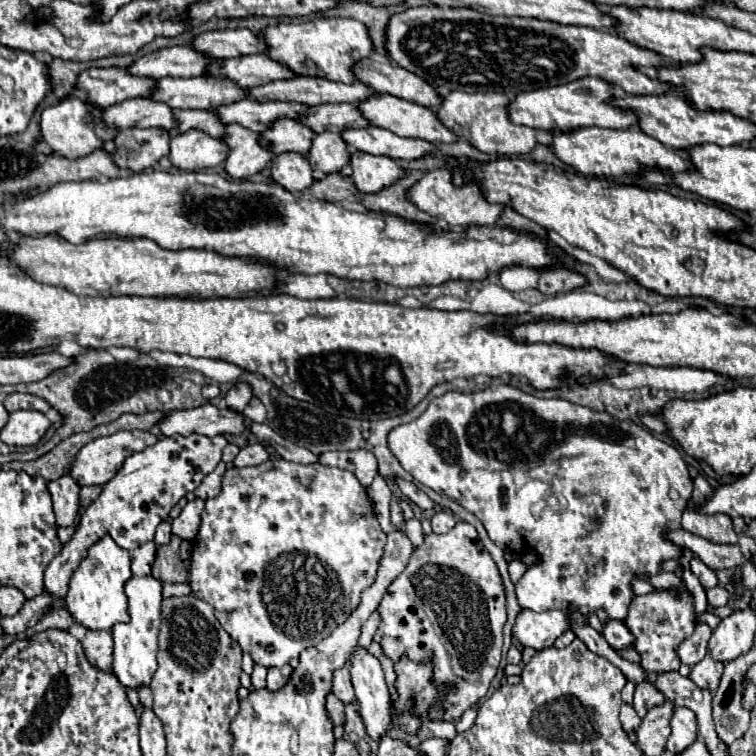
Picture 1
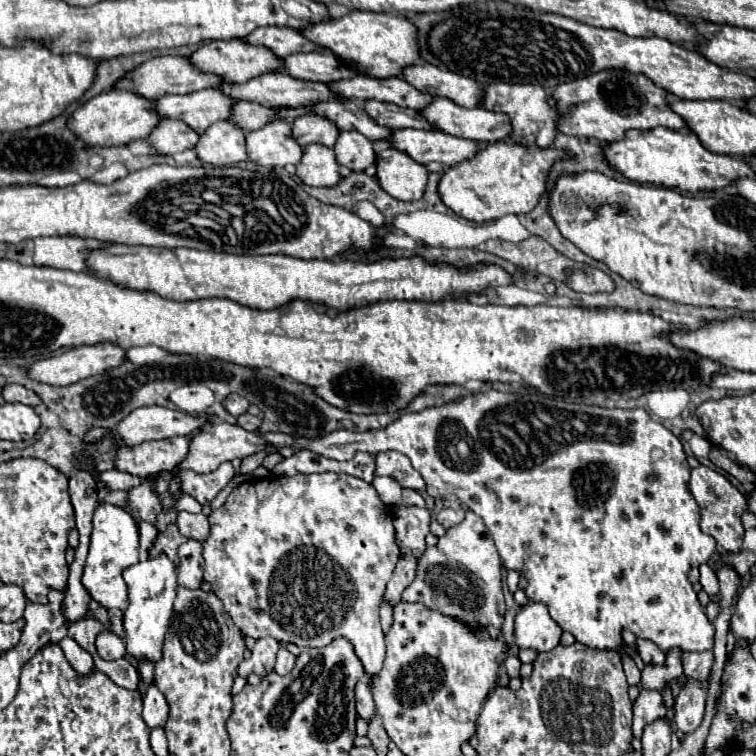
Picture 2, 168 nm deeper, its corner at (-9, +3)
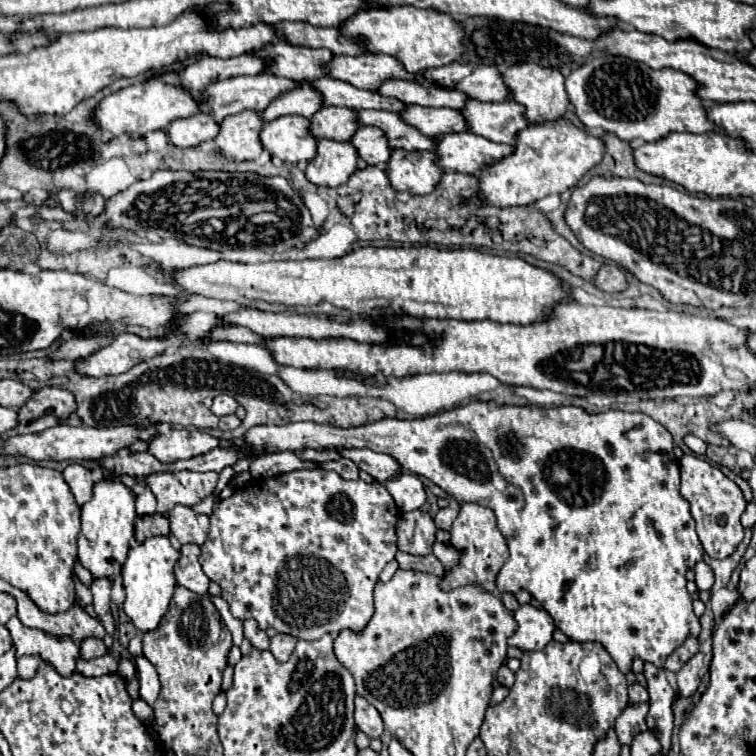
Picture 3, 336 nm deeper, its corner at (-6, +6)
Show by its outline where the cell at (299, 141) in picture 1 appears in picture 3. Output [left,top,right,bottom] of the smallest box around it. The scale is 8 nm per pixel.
[312,106,360,140]

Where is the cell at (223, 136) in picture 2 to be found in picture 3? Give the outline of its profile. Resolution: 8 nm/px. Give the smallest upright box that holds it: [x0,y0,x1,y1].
[214,110,264,160]

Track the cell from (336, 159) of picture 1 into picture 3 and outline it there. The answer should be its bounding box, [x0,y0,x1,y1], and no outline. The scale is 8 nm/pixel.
[350,126,390,166]

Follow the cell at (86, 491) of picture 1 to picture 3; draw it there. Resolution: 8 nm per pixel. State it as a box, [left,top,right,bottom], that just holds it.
[146,472,218,514]

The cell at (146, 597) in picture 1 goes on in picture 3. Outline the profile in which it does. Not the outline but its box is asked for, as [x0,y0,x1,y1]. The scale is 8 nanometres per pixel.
[122,536,180,632]

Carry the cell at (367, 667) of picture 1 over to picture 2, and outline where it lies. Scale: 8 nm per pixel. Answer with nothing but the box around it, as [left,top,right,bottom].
[203,471,401,683]

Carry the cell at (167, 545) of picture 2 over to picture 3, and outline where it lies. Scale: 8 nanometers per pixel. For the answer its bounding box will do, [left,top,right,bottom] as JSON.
[136,514,170,542]

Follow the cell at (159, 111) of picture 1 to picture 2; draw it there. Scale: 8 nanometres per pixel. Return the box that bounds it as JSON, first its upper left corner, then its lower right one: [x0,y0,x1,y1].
[153,89,235,133]

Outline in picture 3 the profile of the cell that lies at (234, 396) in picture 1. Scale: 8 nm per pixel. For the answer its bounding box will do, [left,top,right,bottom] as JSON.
[212,396,238,416]

